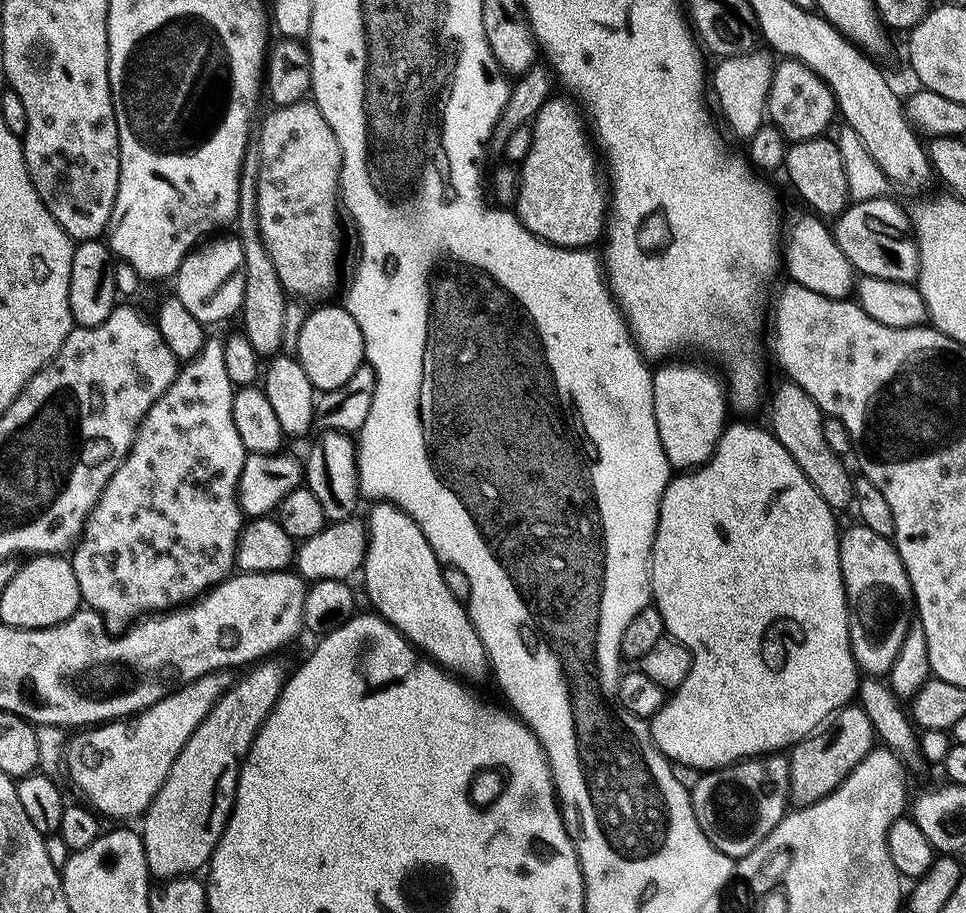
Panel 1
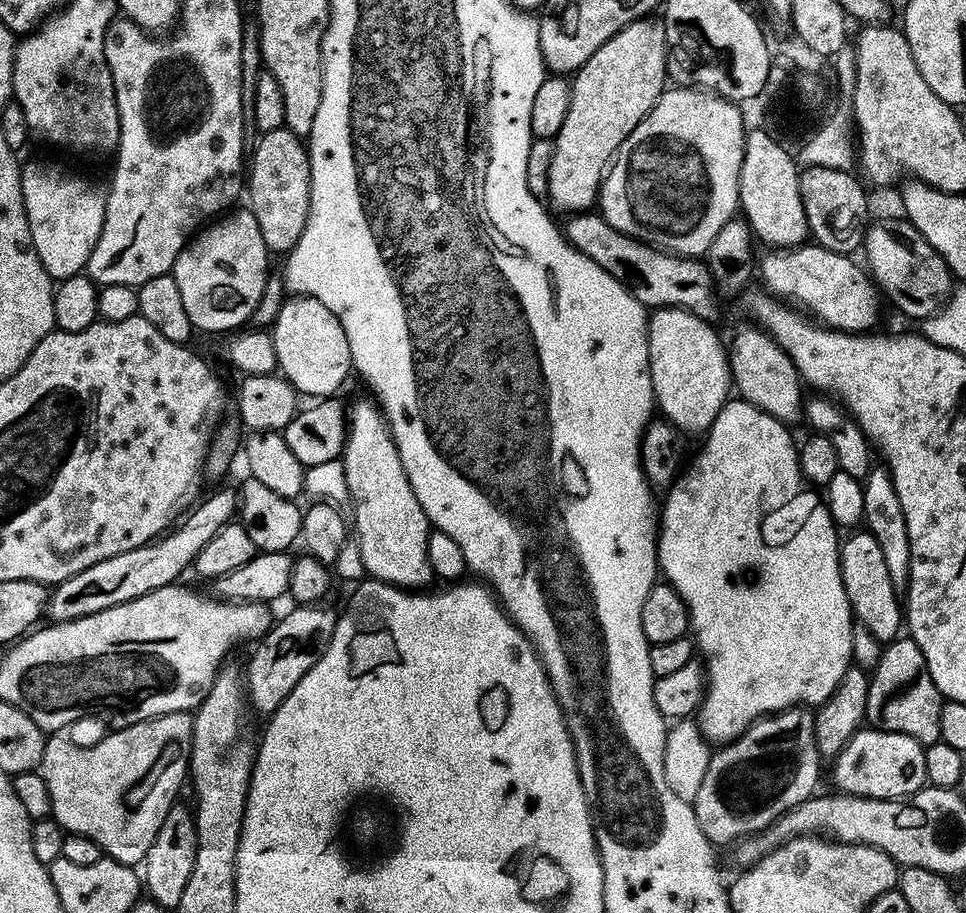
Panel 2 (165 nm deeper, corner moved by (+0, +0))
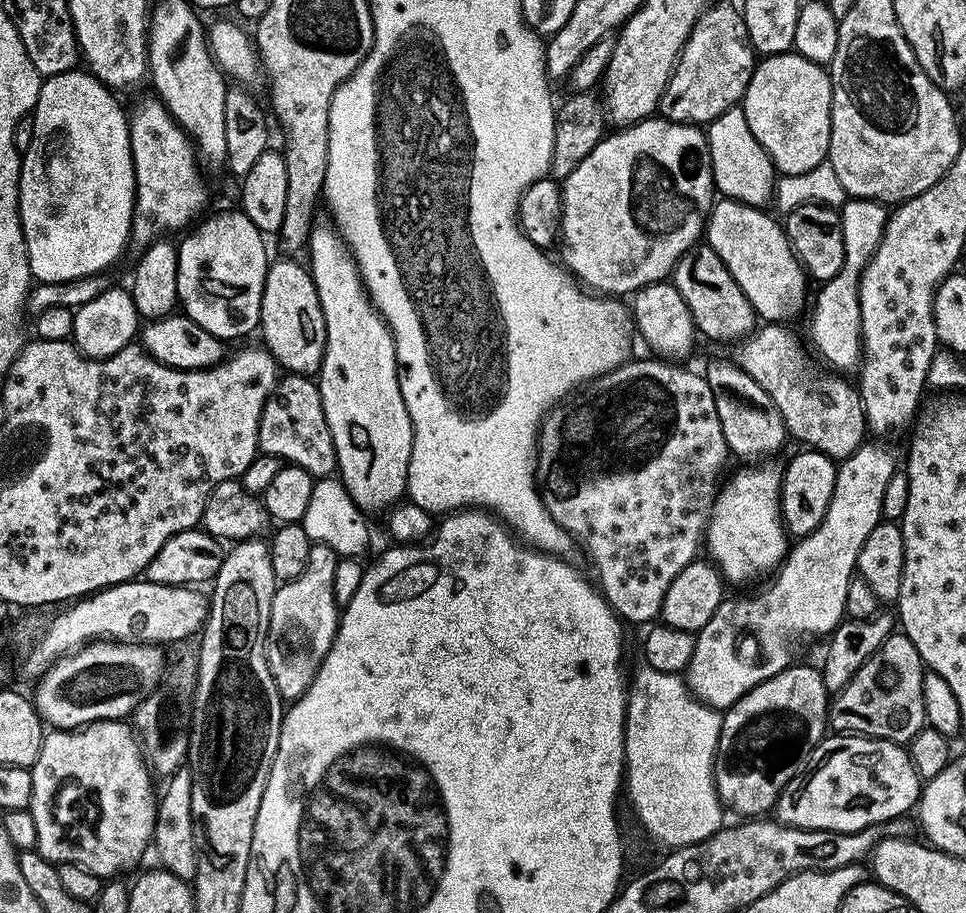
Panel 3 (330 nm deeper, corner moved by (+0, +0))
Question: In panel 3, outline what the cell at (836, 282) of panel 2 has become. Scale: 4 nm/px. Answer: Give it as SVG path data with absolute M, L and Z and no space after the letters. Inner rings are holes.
M728 197L717 199L708 215L704 240L722 258L723 264L730 270L731 277L746 294L747 300L761 321L784 322L787 321L786 318L796 315L803 308L806 300L806 282L808 283L807 273L800 260L793 254L781 223L764 213L761 207Z

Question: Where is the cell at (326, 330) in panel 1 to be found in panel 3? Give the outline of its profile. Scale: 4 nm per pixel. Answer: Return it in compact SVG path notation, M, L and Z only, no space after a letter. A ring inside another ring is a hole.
M292 258L280 259L273 259L268 266L258 332L264 335L263 347L272 353L281 369L292 374L316 374L326 346L326 322L322 318L318 290L311 271L303 263L295 264Z

